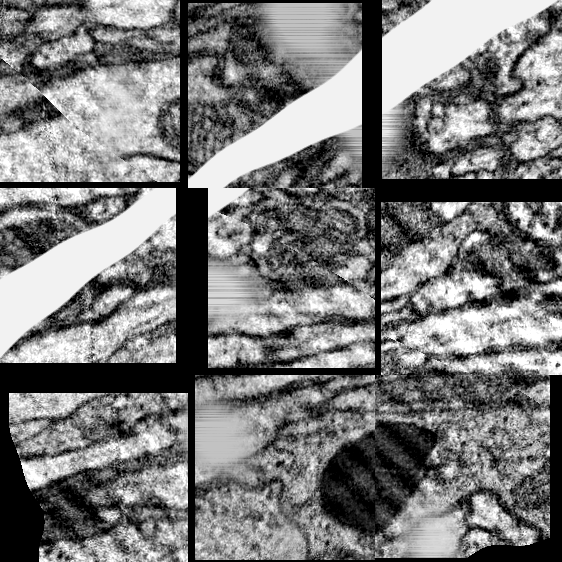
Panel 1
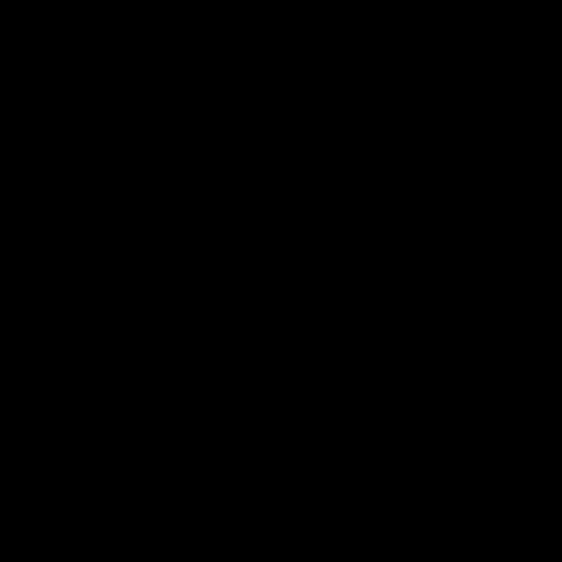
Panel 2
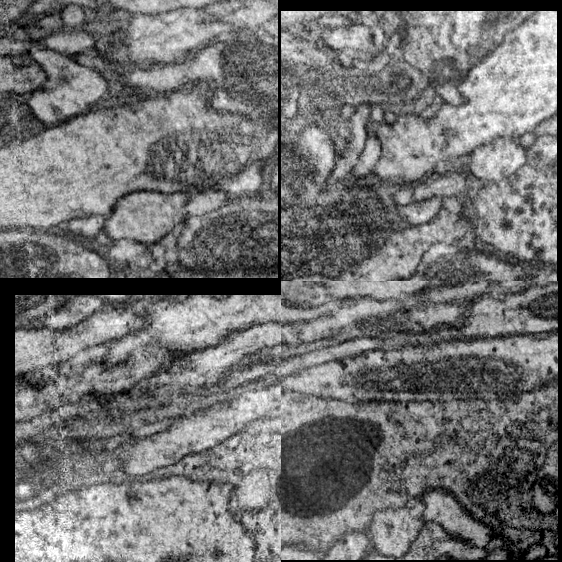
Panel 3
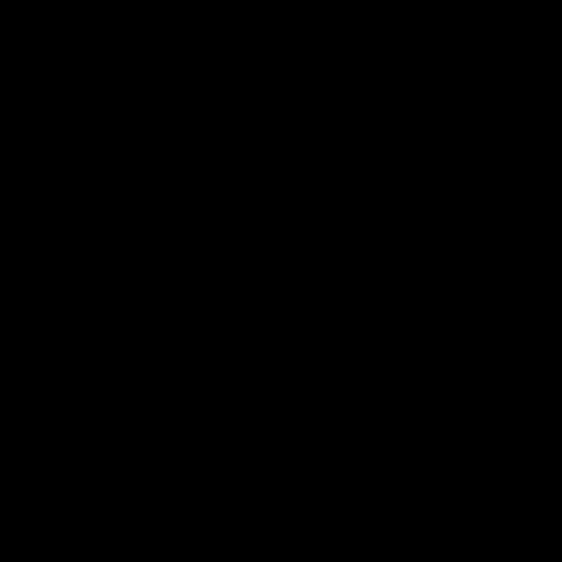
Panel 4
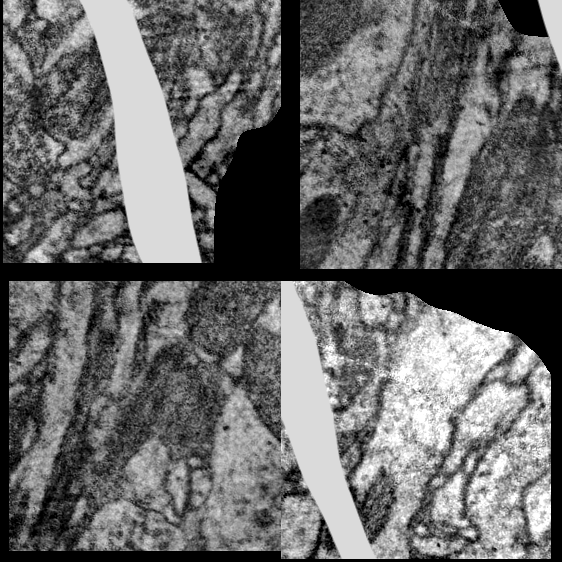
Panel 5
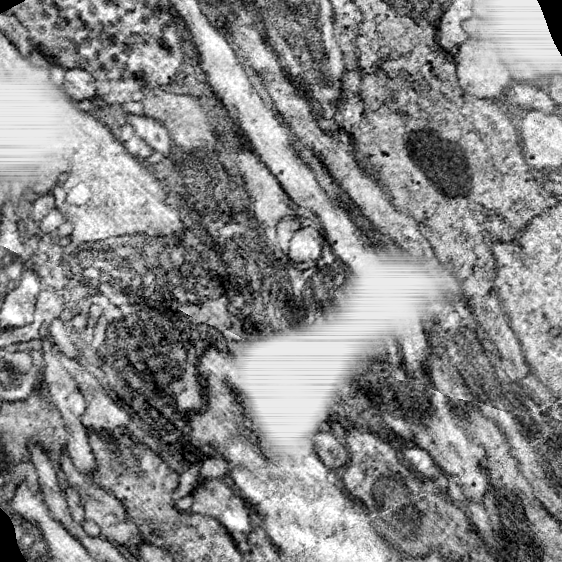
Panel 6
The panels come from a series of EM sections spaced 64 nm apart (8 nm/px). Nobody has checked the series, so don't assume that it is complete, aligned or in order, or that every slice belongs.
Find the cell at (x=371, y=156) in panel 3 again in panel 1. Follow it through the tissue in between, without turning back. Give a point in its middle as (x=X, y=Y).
(x=424, y=105)

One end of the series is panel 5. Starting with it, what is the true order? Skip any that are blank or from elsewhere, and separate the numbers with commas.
5, 6, 3, 1

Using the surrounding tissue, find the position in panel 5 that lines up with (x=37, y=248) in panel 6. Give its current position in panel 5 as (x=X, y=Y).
(x=43, y=211)

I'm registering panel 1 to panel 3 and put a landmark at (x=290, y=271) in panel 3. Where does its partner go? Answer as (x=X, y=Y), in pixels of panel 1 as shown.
(x=347, y=252)

